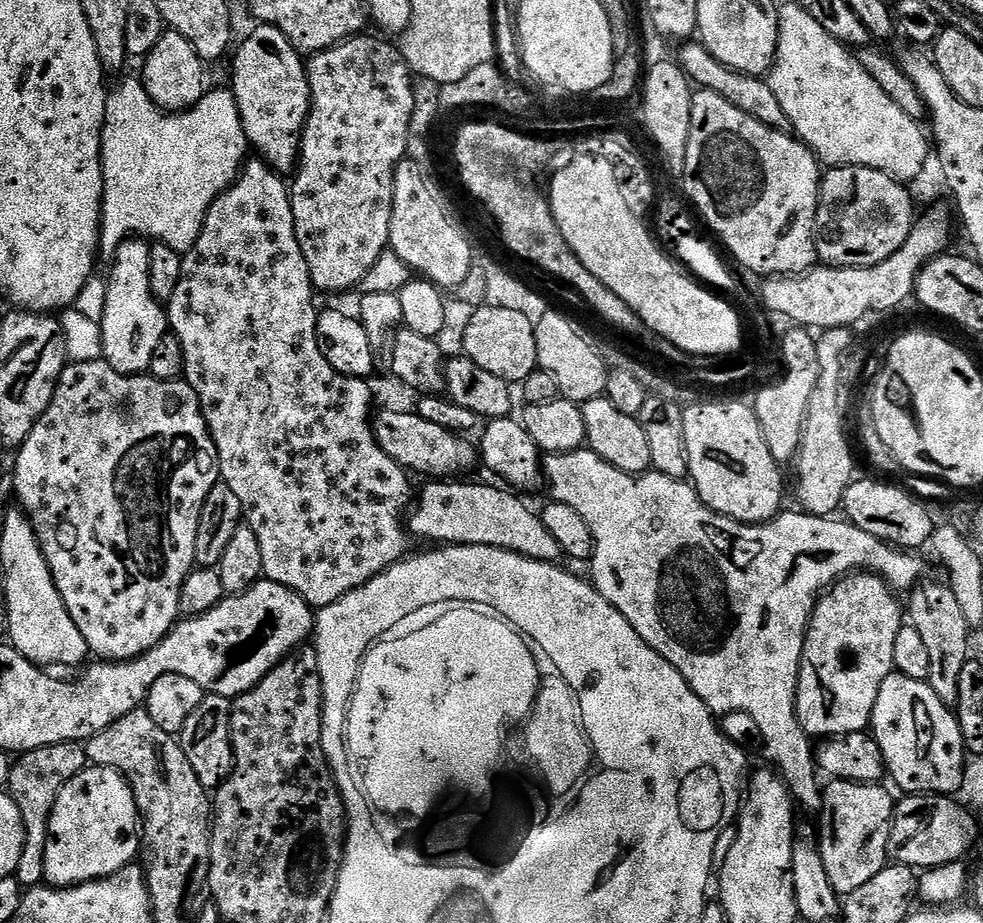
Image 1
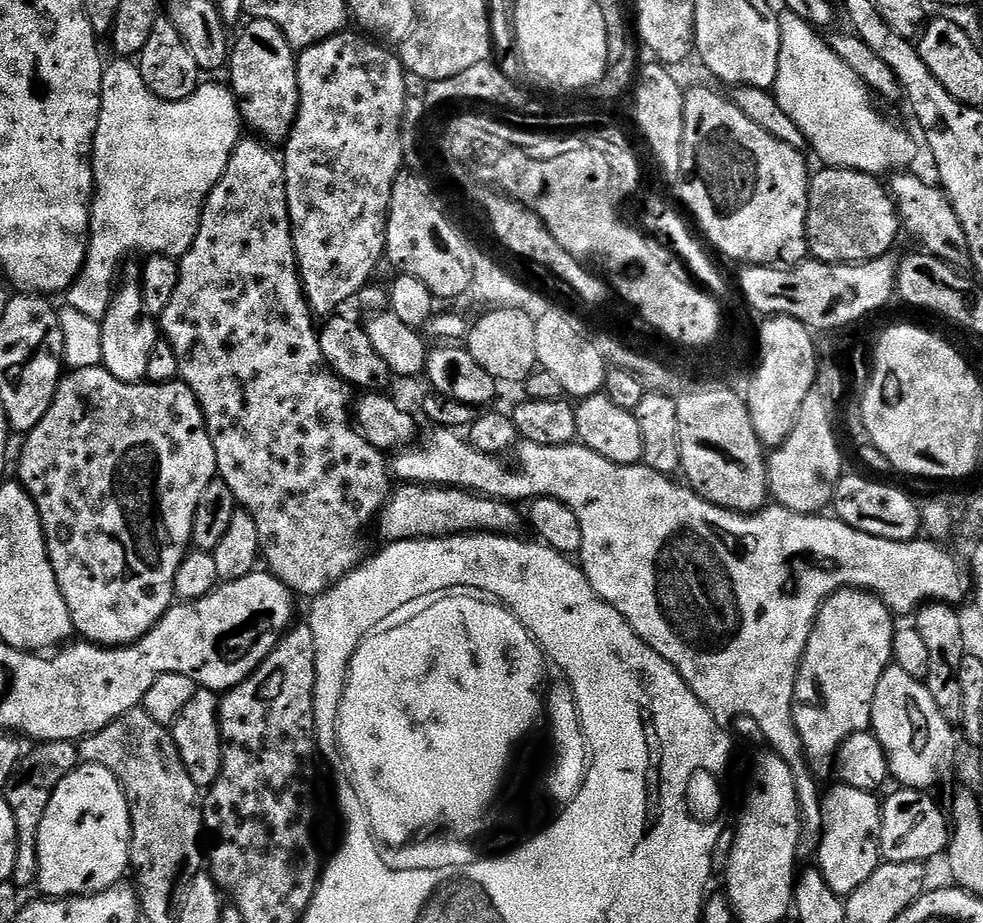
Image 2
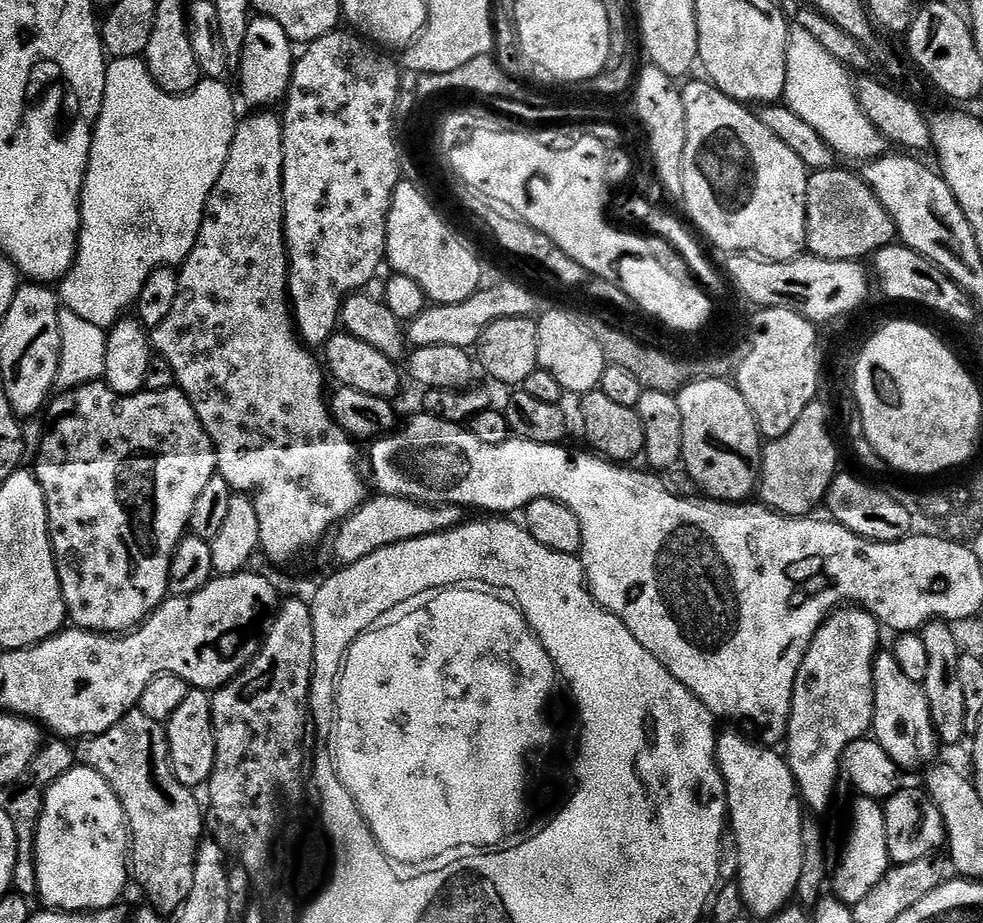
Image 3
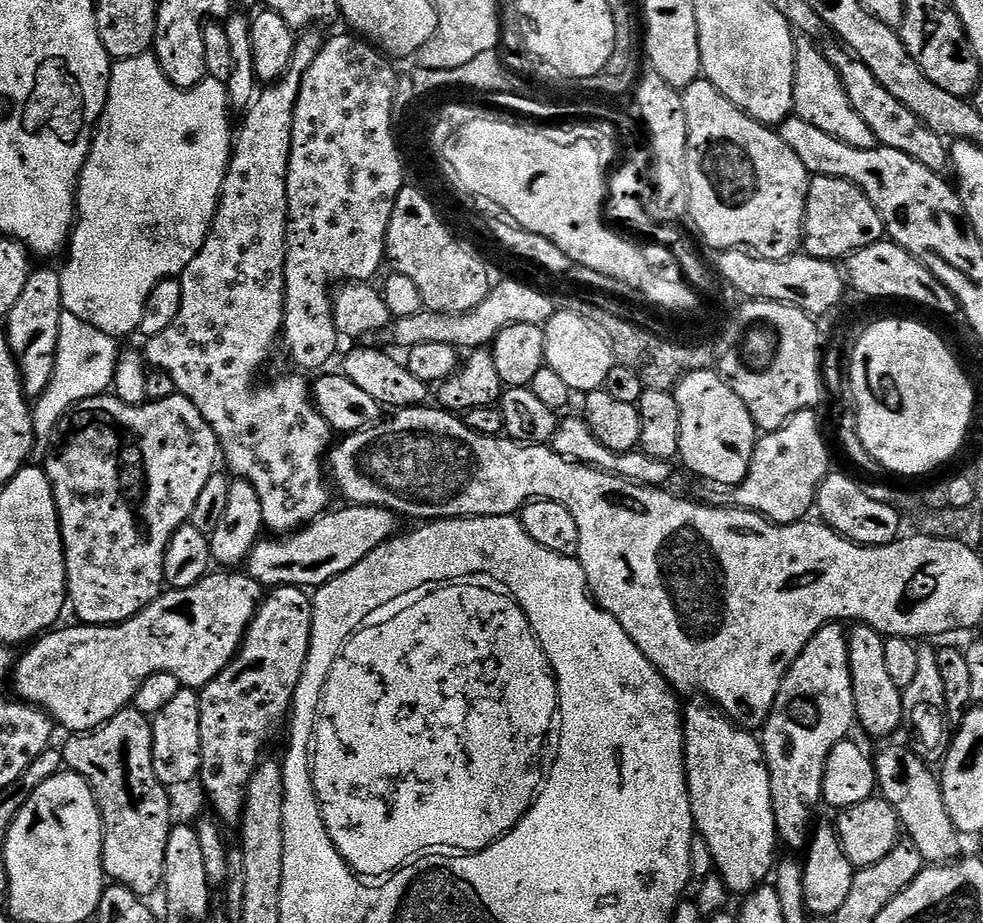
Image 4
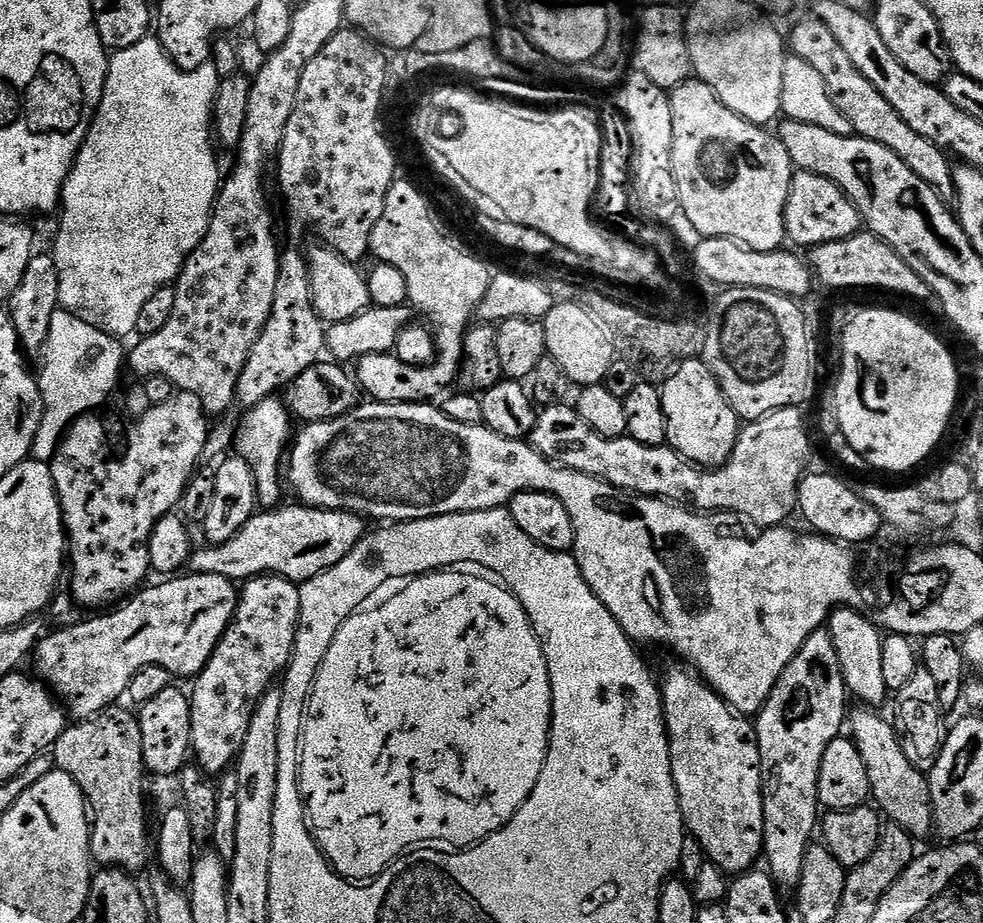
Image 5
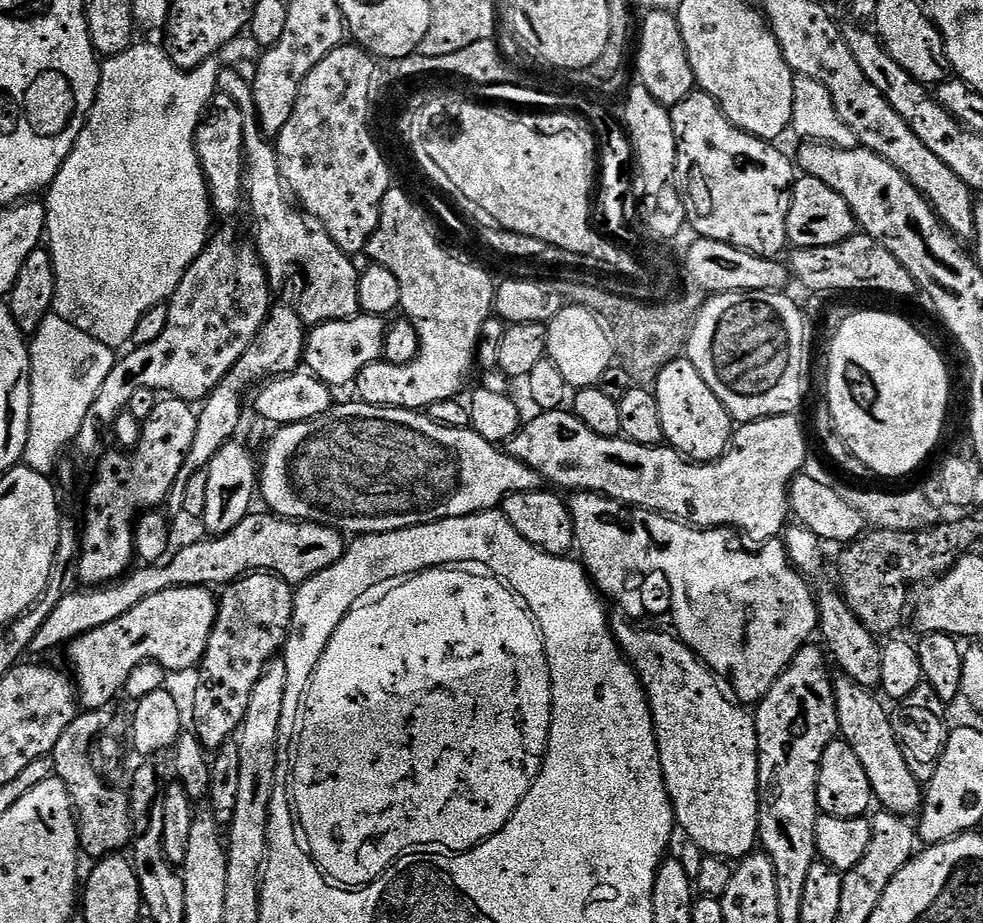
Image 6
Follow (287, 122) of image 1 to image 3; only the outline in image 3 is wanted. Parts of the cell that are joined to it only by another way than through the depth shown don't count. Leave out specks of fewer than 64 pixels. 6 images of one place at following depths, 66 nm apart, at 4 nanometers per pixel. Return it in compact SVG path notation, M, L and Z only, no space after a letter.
M257 15L250 22L250 30L246 30L246 46L242 46L242 54L238 61L240 67L240 92L244 95L244 100L248 104L253 104L253 109L268 110L273 106L279 105L288 95L288 88L292 84L292 65L294 63L294 45L292 39L270 18Z

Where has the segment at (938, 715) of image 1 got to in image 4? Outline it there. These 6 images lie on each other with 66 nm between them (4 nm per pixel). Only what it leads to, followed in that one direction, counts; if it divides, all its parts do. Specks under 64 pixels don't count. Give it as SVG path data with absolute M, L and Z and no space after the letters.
M857 623L853 632L847 633L848 665L852 675L852 693L856 703L858 724L872 736L888 736L896 727L901 727L904 714L901 685L890 678L884 657L885 637L868 625Z

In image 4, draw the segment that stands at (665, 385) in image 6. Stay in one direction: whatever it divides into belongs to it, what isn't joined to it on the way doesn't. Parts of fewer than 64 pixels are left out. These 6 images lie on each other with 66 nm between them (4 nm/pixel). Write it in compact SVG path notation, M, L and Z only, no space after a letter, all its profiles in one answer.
M716 370L683 373L675 384L674 395L680 411L678 460L712 484L739 486L746 478L758 439L758 429L742 398Z

